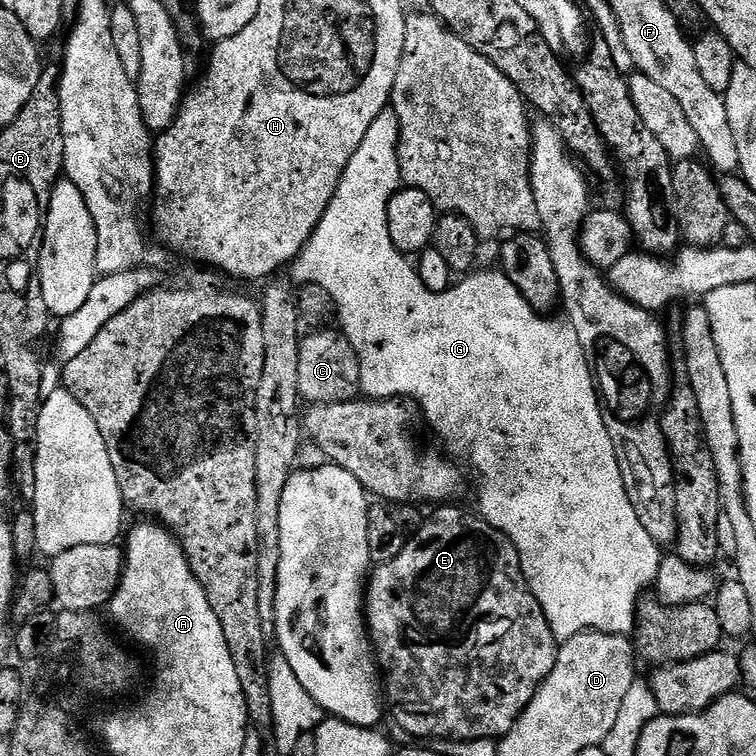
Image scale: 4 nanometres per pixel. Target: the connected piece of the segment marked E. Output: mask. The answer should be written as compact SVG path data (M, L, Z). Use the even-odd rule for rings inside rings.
M440 506L433 516L425 519L415 536L407 541L405 548L393 561L379 565L371 573L366 585L366 623L374 649L374 655L386 685L386 700L393 704L392 716L408 736L421 736L424 740L496 740L503 738L518 722L518 718L530 706L540 683L554 670L558 641L546 622L546 614L534 598L524 577L522 562L516 547L494 526L485 522L479 514L472 516L460 508Z

